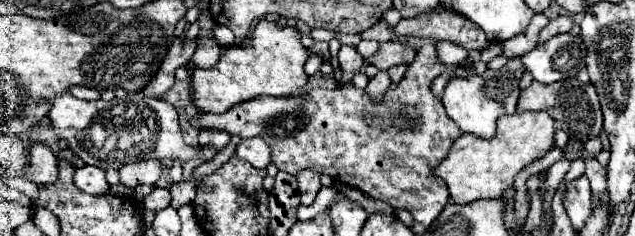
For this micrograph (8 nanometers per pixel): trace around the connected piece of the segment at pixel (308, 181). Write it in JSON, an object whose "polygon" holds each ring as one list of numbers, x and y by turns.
{"polygon":[[301,170,301,172,297,174,297,180,299,180,301,202,303,202,305,206,309,206,309,204,315,200,315,196,317,196,319,188,321,188,319,174,317,174,317,172,313,172,313,170]]}

